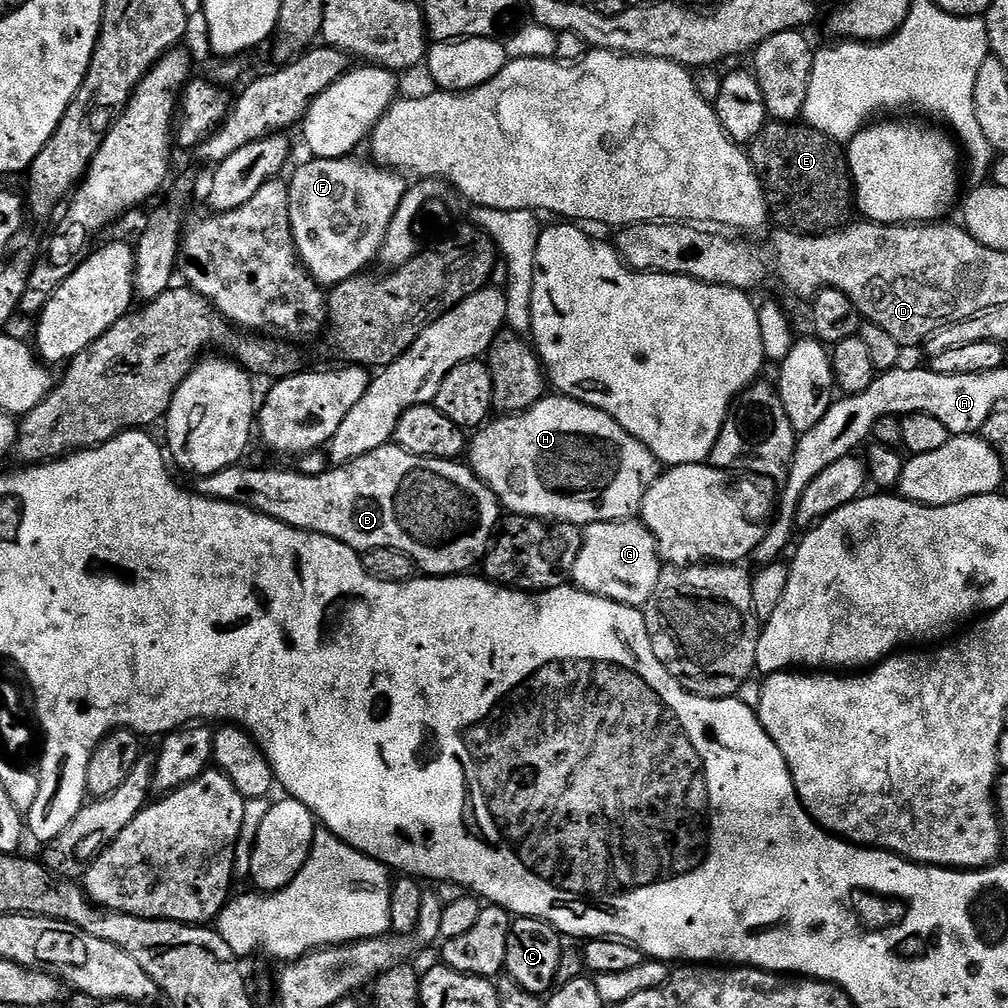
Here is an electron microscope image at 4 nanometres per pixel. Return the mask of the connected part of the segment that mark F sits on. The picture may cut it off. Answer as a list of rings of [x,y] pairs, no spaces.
[[[345,158],[342,160],[318,160],[309,159],[309,164],[304,164],[296,173],[292,180],[287,181],[288,197],[290,198],[290,226],[292,227],[292,237],[296,243],[296,253],[300,255],[300,260],[304,264],[304,269],[312,275],[313,280],[321,286],[335,286],[341,284],[343,280],[348,280],[352,276],[359,276],[365,271],[364,267],[368,263],[375,261],[380,255],[380,248],[383,246],[387,231],[390,230],[391,220],[399,208],[399,204],[404,198],[406,191],[405,177],[395,170],[389,170],[383,166],[377,166],[375,163],[367,162],[363,164],[357,158]]]

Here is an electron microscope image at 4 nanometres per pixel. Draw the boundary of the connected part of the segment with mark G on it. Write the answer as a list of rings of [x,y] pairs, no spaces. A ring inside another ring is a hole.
[[[639,519],[619,520],[613,524],[590,524],[583,529],[584,545],[580,548],[578,562],[574,562],[570,580],[575,587],[595,596],[604,596],[619,604],[643,606],[647,604],[650,594],[654,594],[654,586],[658,586],[658,578],[662,571],[660,553],[656,551],[656,540],[648,533]]]

